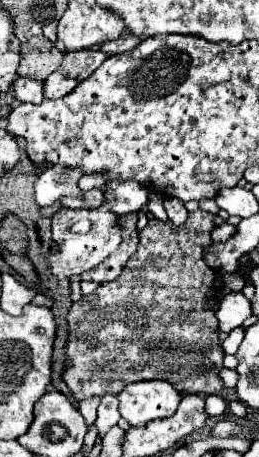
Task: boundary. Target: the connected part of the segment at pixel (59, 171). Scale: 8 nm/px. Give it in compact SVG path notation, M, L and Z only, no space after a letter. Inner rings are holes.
M53 165L41 173L35 183L35 201L39 207L49 207L63 197L81 197L79 179L83 171L67 165Z

